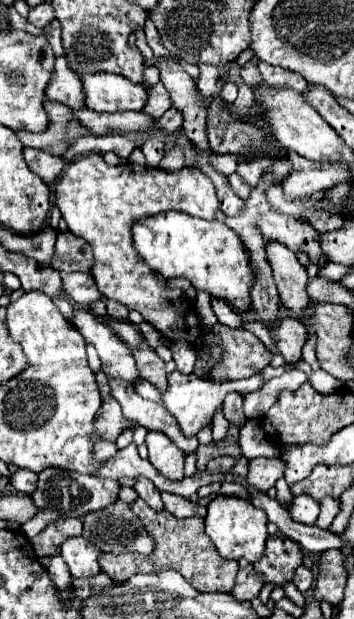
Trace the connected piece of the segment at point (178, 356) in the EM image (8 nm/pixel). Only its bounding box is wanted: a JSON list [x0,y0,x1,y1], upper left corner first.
[172,342,197,373]

